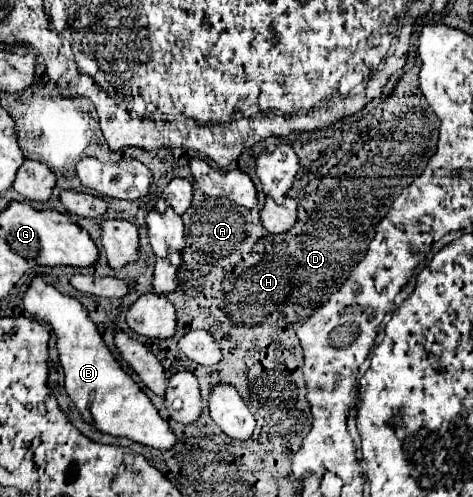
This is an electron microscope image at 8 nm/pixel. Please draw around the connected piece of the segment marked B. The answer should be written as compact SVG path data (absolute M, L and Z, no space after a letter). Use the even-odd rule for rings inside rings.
M37 276L25 292L23 306L35 320L41 320L53 328L57 336L57 352L65 372L65 390L85 422L89 422L103 434L123 436L157 450L169 450L177 444L177 438L171 432L169 424L159 416L159 412L143 394L143 390L135 384L135 380L113 358L95 322L89 318L85 306L79 300L61 294L57 288L45 284ZM89 394L95 396L91 404Z

